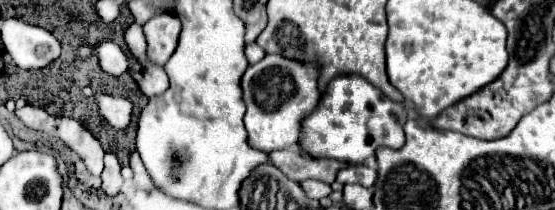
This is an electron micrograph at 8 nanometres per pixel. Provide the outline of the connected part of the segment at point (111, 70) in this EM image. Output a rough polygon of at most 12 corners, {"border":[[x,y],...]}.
{"border":[[102,42],[94,50],[104,72],[128,72],[128,56],[118,44]]}

